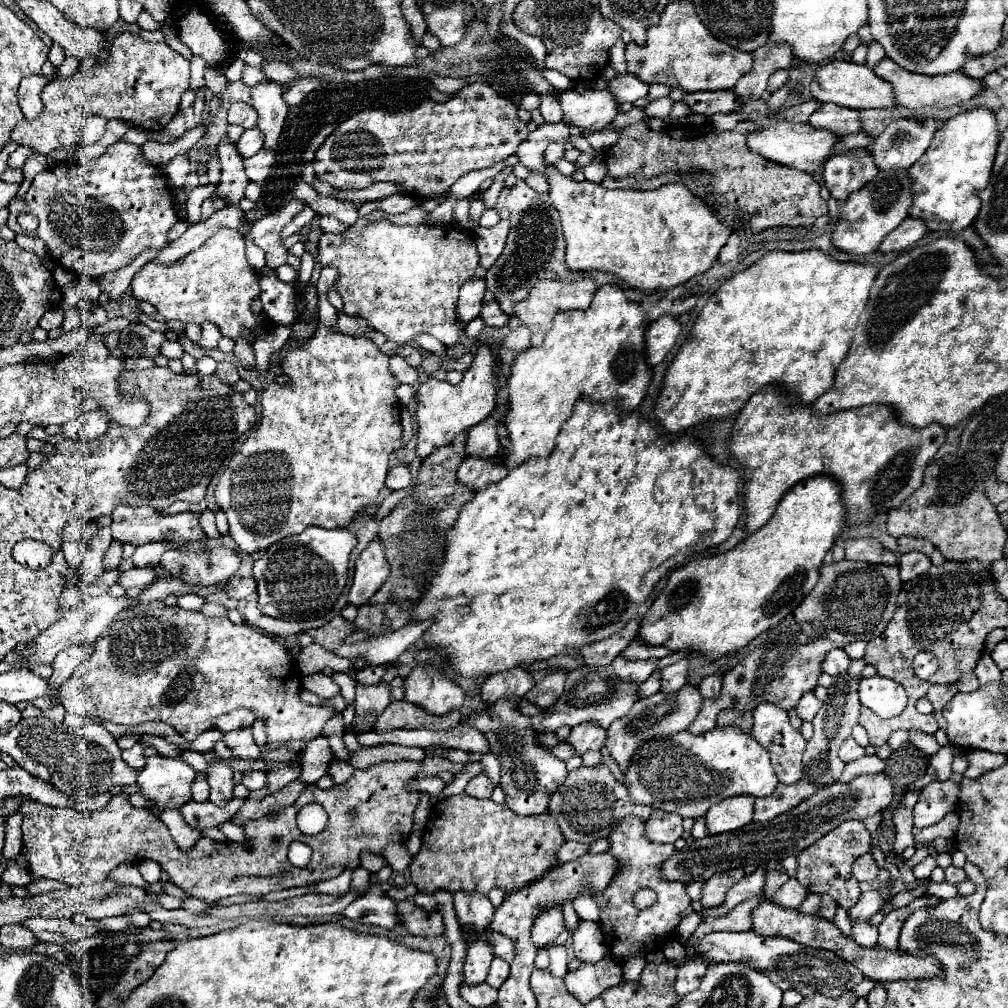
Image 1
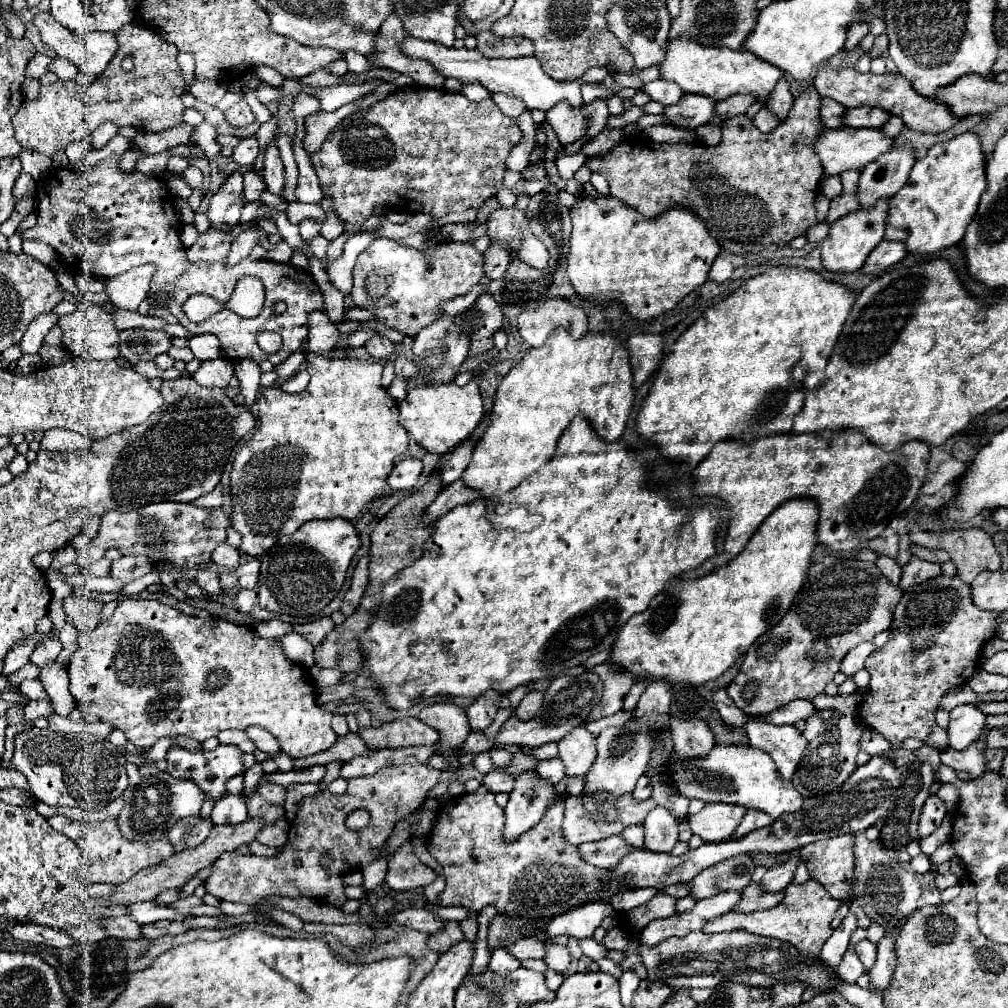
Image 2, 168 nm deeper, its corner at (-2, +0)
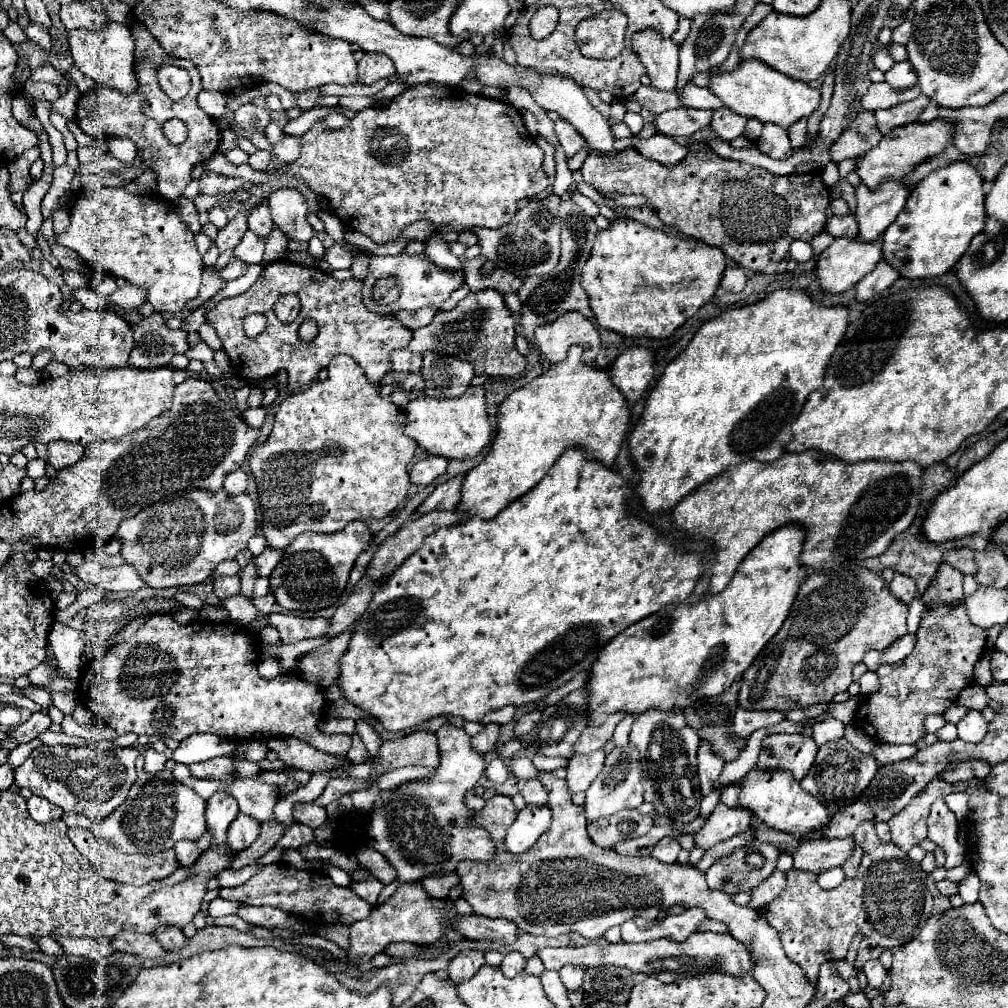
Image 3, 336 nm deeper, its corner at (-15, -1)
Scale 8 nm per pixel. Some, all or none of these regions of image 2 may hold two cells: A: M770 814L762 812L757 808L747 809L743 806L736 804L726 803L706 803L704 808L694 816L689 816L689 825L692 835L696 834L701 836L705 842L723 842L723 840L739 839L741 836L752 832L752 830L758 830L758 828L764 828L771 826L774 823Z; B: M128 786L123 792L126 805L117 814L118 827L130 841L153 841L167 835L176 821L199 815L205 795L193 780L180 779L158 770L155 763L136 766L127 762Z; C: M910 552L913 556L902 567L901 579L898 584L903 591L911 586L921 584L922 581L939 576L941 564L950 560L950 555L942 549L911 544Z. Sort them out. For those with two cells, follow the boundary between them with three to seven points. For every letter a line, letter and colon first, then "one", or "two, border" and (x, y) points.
A: two, border (747, 809), (734, 830), (732, 837)
B: one
C: two, border (913, 555), (928, 561), (937, 562), (940, 565)

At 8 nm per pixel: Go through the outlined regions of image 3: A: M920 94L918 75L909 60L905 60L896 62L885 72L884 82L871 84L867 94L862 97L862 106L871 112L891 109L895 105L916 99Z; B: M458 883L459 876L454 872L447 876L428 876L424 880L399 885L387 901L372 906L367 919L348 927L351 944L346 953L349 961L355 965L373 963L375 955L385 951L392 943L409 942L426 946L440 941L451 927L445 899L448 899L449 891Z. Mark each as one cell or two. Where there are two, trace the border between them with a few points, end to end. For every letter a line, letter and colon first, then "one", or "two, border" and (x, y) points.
A: two, border (884, 82), (888, 82), (895, 89), (917, 86)
B: two, border (420, 880), (428, 894), (434, 898), (442, 898), (444, 900)

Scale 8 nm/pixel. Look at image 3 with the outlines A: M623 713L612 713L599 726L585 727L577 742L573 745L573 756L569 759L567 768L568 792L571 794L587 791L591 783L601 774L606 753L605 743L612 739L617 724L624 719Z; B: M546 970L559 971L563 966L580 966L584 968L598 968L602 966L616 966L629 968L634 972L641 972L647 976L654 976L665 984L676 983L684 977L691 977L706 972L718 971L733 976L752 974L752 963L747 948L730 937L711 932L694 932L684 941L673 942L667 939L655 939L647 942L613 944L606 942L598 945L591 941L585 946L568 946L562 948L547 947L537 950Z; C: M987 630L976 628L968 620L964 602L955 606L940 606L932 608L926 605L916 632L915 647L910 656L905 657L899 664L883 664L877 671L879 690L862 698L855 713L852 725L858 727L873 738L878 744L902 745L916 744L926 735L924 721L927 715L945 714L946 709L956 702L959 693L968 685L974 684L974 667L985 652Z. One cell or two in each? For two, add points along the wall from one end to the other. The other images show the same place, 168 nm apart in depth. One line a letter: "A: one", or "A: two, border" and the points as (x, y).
A: two, border (603, 749), (599, 748), (592, 752), (573, 756)
B: one
C: one

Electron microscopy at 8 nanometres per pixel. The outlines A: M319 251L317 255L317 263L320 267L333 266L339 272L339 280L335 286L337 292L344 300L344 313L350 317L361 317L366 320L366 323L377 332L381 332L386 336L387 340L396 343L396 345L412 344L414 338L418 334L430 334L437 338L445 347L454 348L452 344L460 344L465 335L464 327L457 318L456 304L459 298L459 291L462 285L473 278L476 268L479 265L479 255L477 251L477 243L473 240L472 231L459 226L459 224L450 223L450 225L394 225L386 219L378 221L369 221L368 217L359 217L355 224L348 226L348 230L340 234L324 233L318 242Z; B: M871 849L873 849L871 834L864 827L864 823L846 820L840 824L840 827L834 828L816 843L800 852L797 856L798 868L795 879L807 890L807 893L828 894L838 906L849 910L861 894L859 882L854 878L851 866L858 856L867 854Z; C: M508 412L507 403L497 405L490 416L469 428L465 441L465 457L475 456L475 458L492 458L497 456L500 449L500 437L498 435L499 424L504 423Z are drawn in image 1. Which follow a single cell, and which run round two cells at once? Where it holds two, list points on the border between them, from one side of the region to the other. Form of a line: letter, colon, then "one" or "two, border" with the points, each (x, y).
A: one
B: one
C: one

